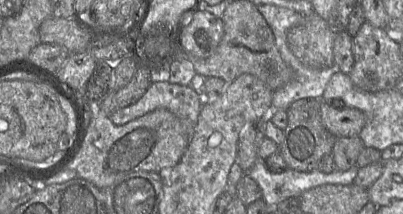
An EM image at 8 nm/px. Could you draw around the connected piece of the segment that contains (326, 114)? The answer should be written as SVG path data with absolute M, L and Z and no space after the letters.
M322 101L321 119L326 129L335 137L356 137L365 126L364 113L356 108L335 109Z

